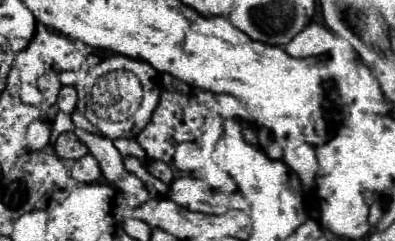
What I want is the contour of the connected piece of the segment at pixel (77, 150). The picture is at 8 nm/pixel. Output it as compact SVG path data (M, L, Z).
M72 131L62 133L62 135L56 139L54 149L56 149L56 155L58 155L60 159L80 159L80 157L84 157L84 155L88 153L88 147L86 147L84 143L80 143L78 137L76 137Z

